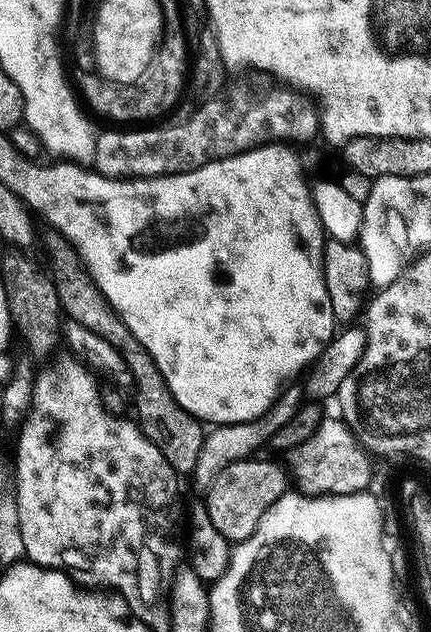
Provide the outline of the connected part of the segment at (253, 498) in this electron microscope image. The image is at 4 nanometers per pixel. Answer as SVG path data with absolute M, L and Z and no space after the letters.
M248 458L225 466L206 485L207 501L205 507L213 526L230 542L249 538L257 530L257 522L282 498L289 488L289 472L286 467L274 464L271 460Z

